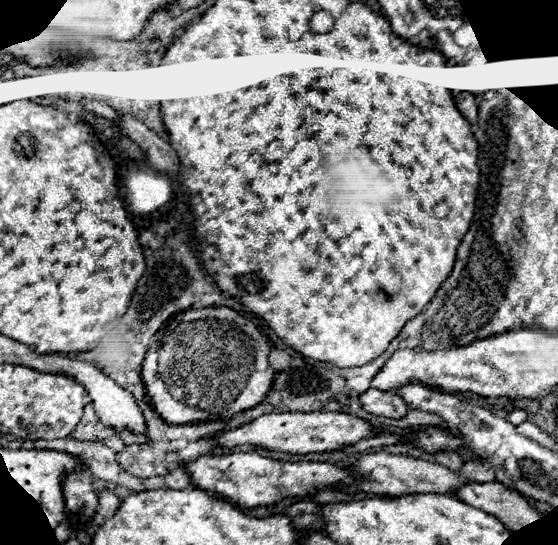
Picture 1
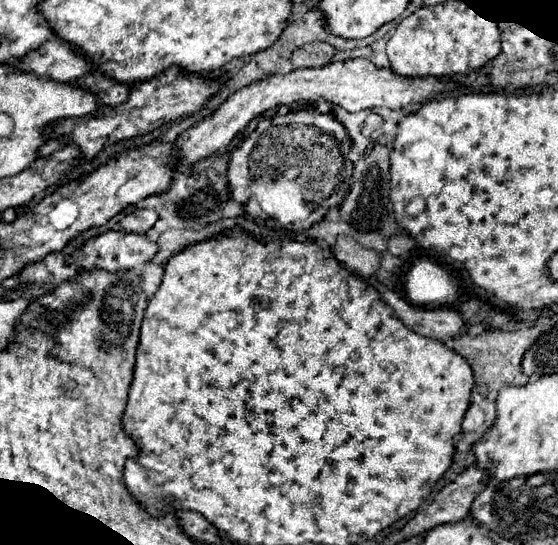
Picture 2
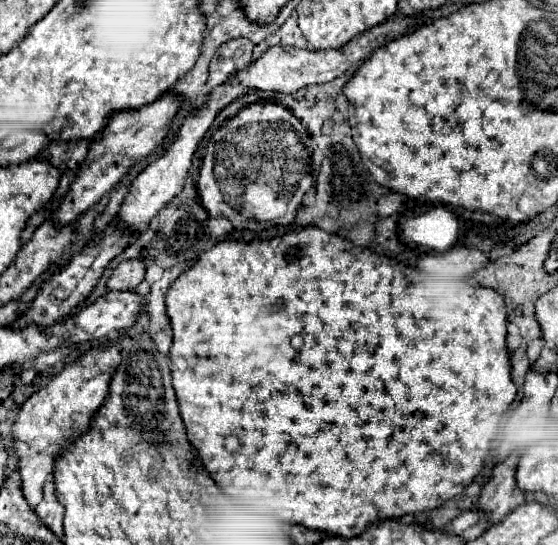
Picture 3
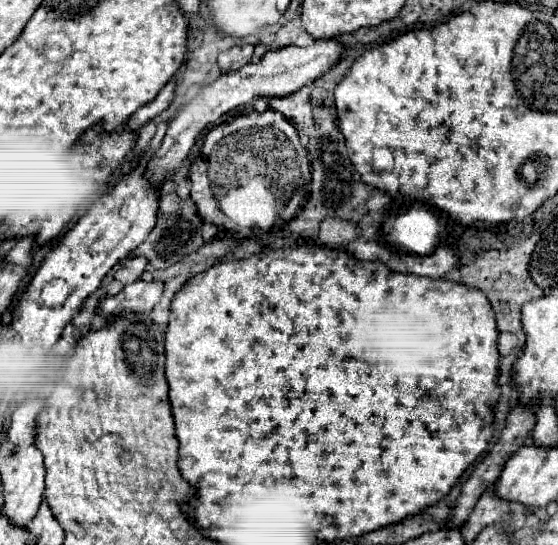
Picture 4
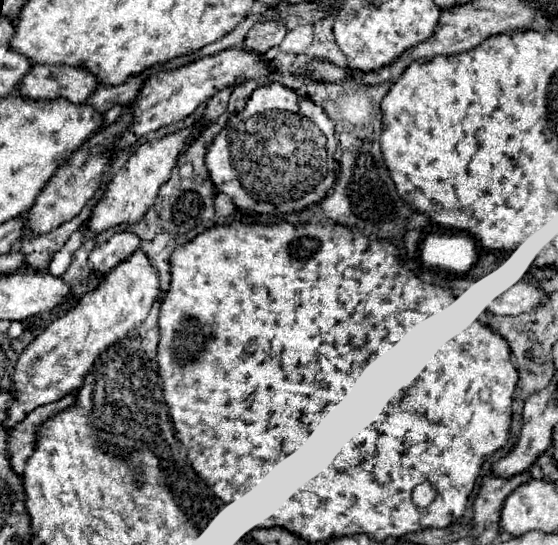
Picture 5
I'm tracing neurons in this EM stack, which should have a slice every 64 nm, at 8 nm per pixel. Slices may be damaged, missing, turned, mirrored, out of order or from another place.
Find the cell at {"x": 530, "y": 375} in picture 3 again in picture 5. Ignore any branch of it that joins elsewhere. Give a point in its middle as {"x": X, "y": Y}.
{"x": 542, "y": 412}

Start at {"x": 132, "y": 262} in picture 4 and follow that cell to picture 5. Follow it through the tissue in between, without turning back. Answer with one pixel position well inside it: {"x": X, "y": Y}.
{"x": 105, "y": 259}

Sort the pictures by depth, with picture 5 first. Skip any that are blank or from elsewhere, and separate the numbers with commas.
5, 1, 3, 2, 4

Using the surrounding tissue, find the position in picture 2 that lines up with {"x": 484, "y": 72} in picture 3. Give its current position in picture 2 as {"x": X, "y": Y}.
{"x": 541, "y": 157}

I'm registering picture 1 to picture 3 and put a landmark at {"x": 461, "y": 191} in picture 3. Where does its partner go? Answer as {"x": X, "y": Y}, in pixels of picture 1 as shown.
{"x": 103, "y": 199}

